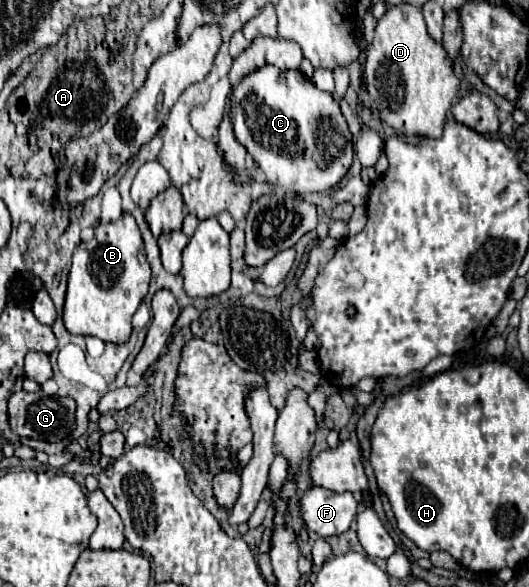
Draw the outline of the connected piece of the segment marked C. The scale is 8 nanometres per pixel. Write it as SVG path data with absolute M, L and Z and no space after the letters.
M266 65L236 85L230 103L236 139L266 173L270 185L294 193L316 193L332 189L348 173L352 137L340 107L330 93L318 91L300 71L280 71L274 65Z

